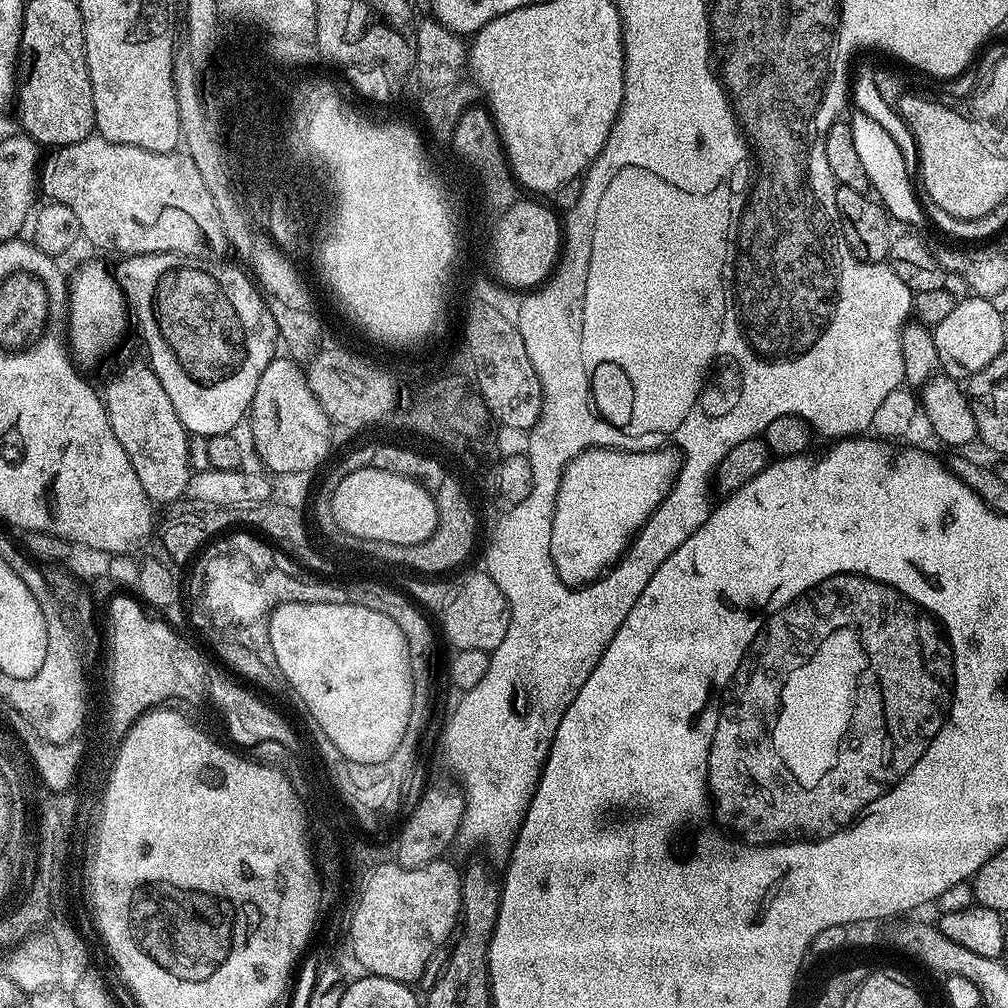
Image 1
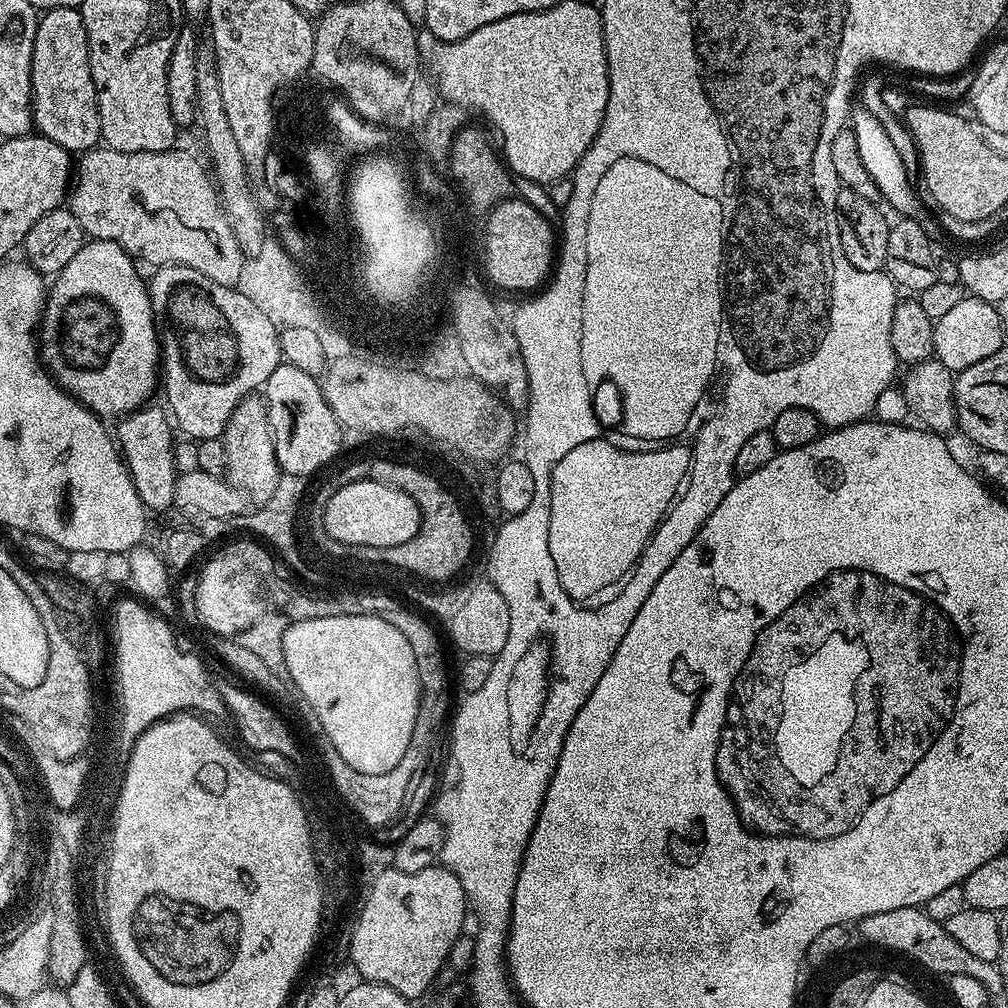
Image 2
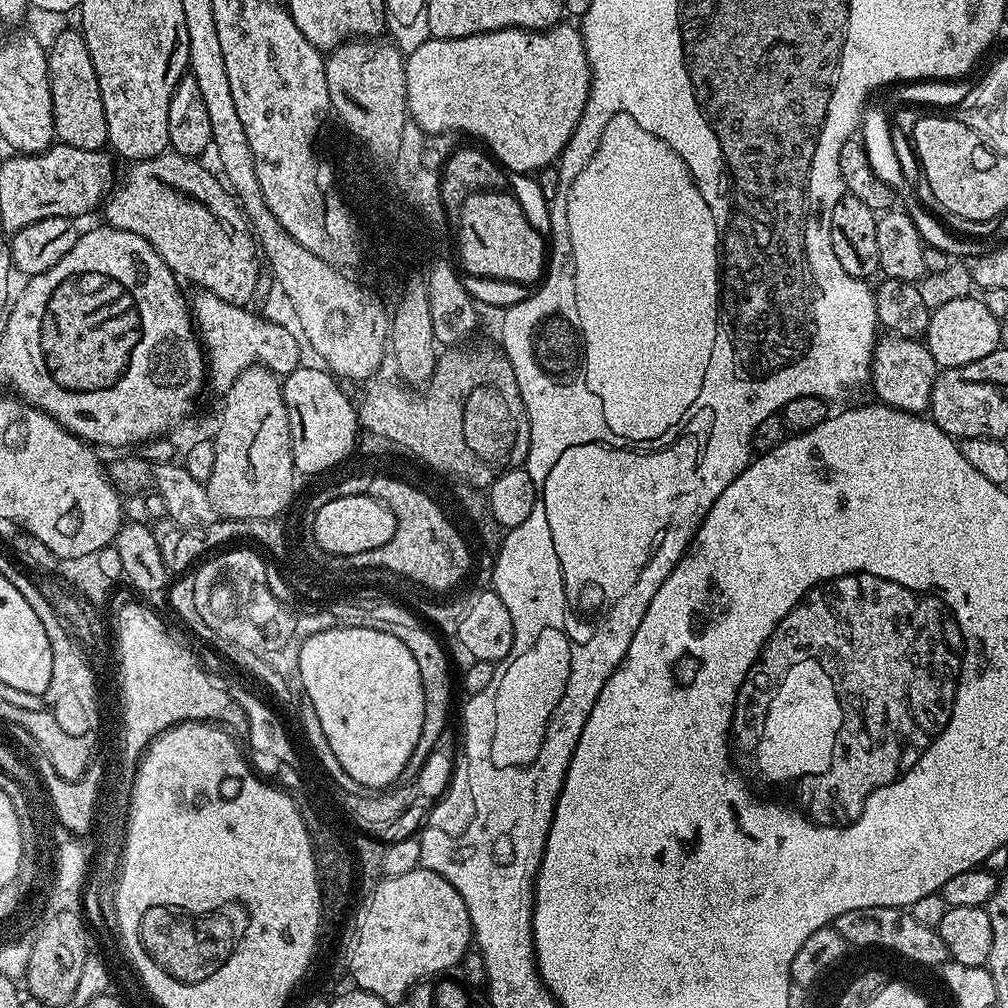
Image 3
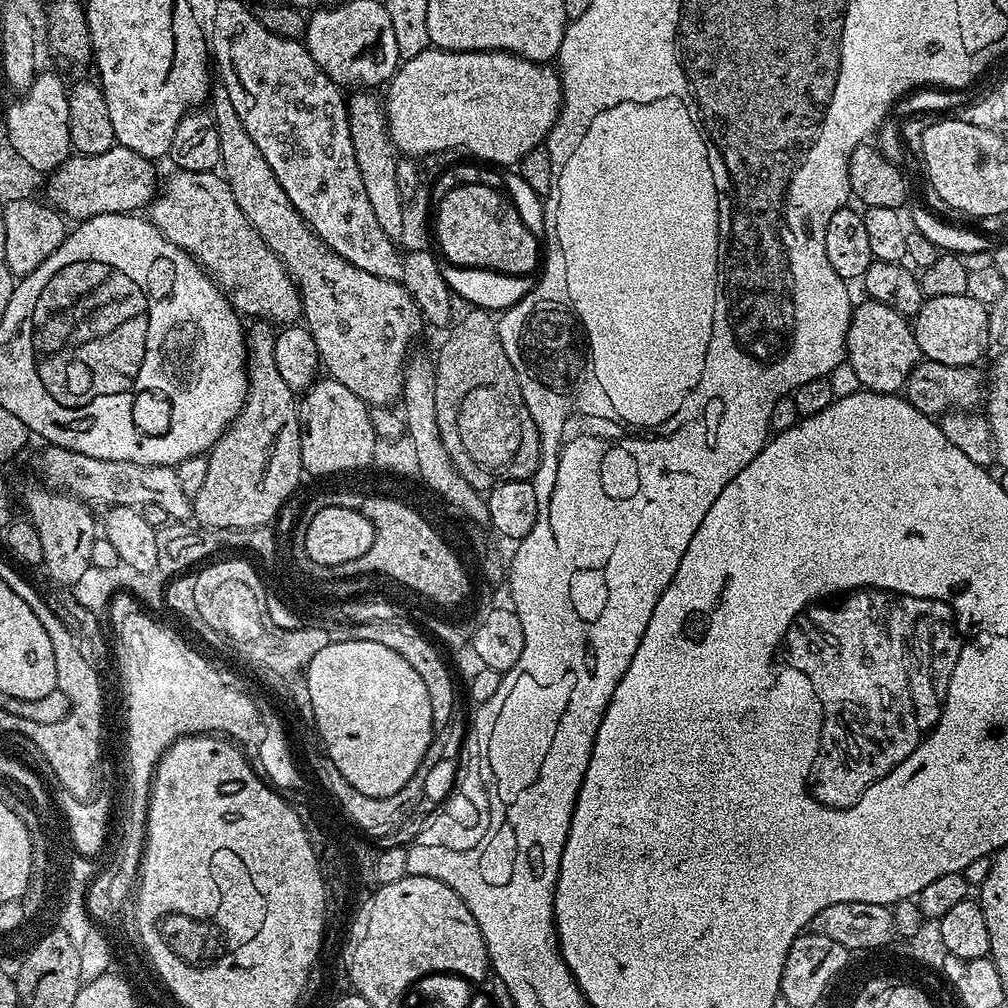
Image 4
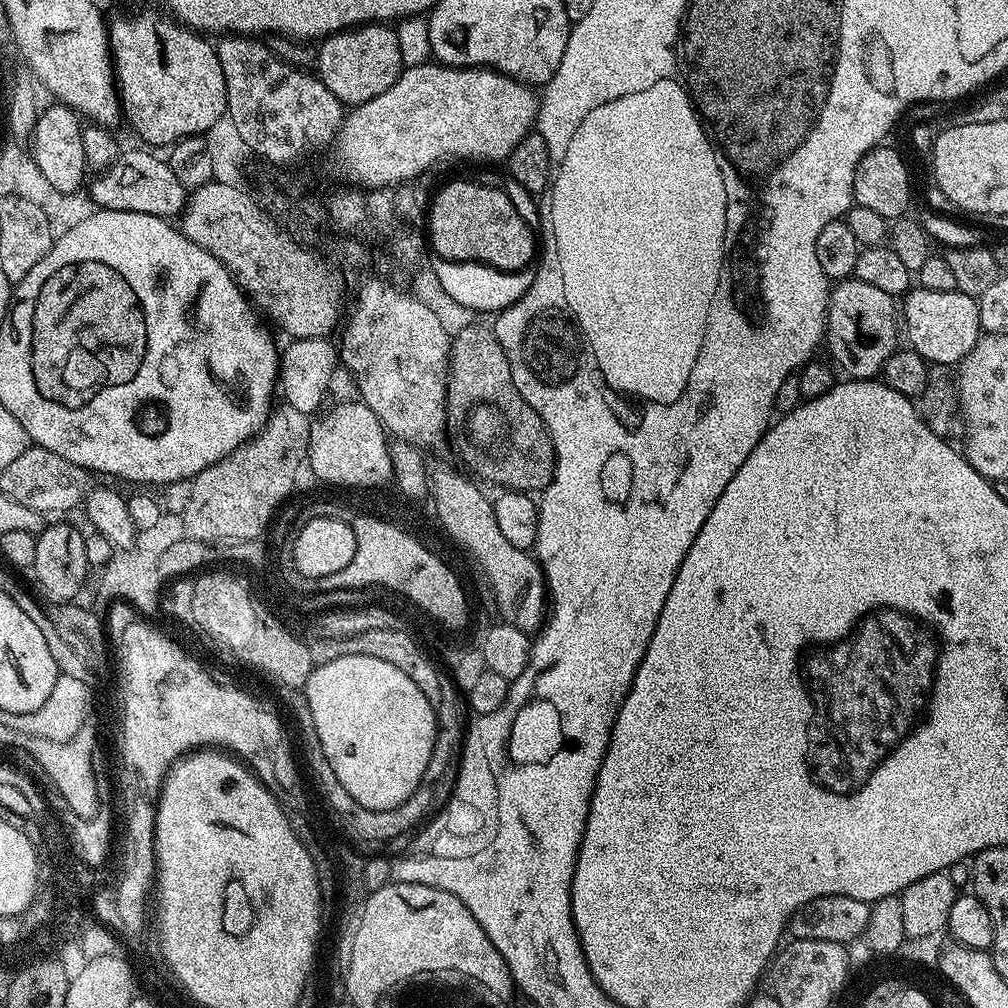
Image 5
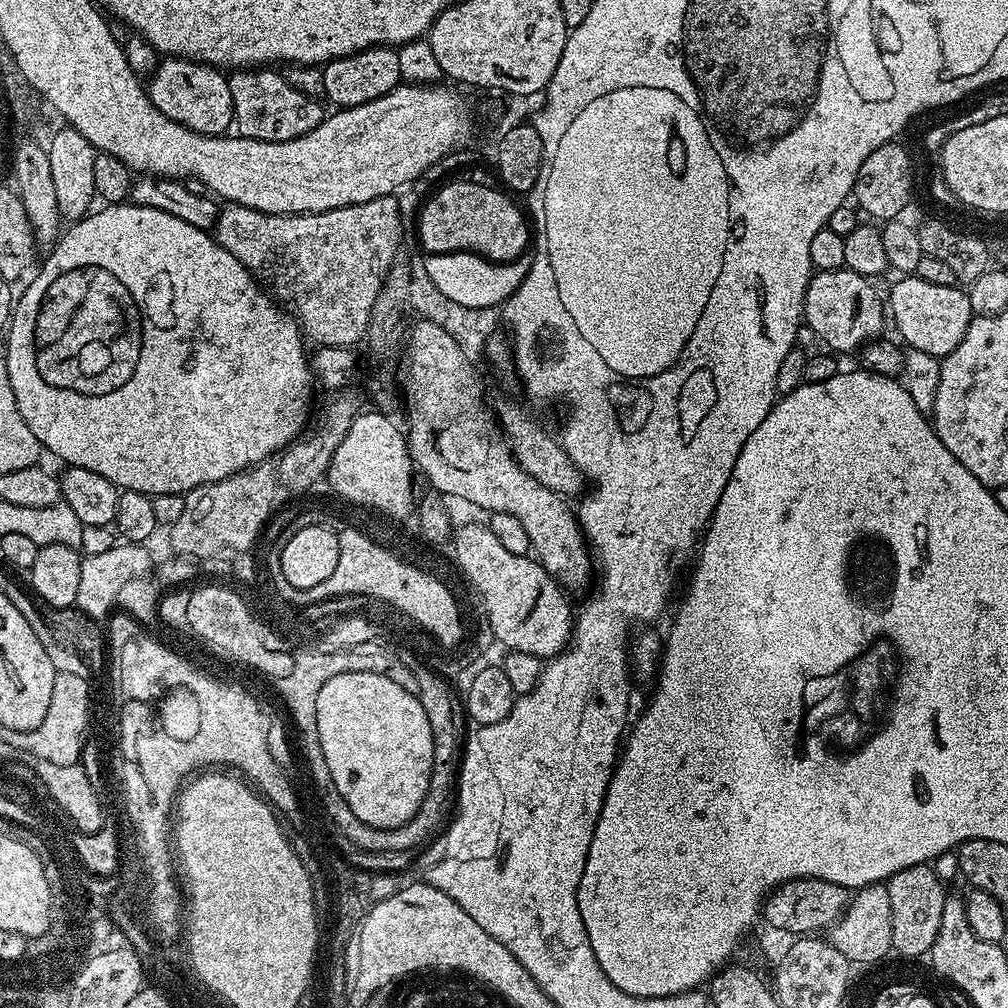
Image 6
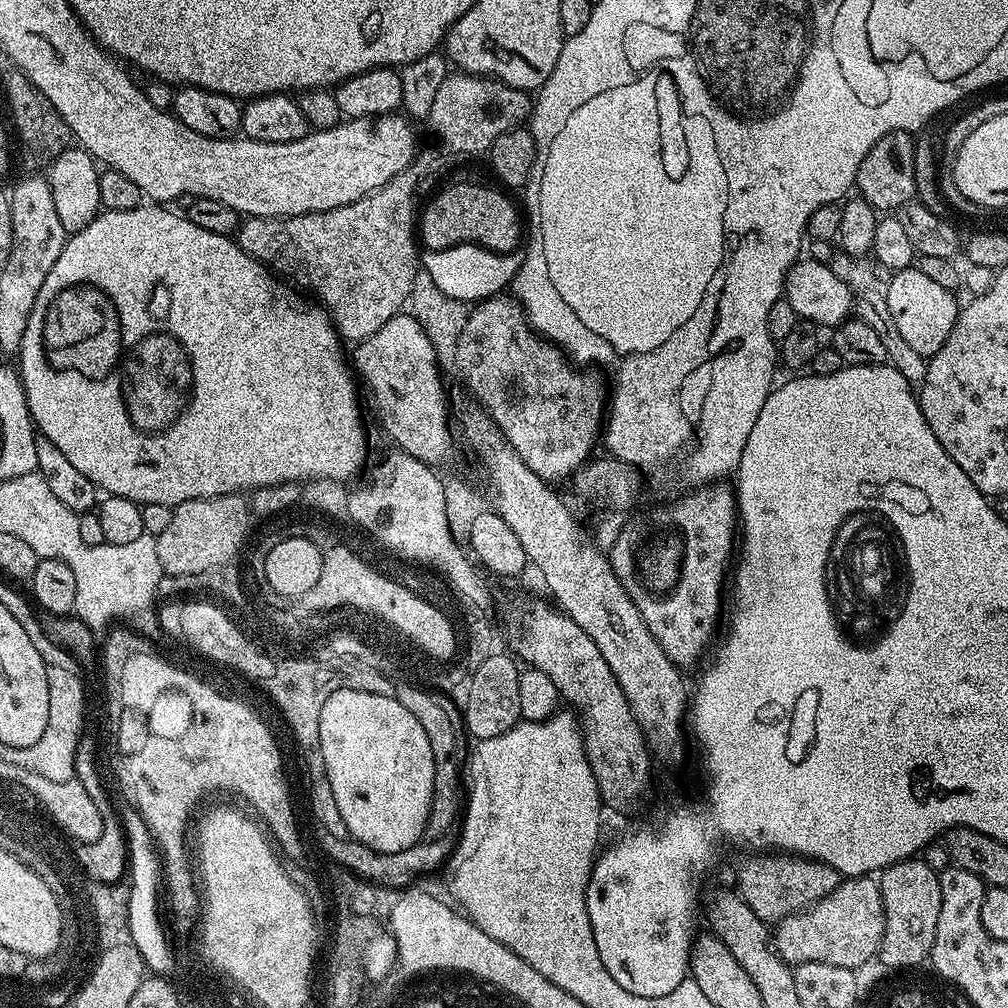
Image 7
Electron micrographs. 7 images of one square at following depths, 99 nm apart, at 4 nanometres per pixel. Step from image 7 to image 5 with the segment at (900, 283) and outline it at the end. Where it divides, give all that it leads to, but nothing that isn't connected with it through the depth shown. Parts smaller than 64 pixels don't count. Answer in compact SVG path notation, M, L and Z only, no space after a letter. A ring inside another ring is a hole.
M916 286L902 300L902 328L908 331L907 343L929 365L959 365L980 341L982 329L979 322L977 297L967 296L959 290L926 290Z

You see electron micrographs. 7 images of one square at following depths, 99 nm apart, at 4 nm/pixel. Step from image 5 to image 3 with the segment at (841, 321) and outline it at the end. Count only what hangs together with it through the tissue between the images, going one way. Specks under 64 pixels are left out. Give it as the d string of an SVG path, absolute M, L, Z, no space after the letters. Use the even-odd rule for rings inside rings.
M891 334L881 335L877 339L876 348L872 351L870 388L876 391L875 399L879 403L889 404L903 412L927 413L937 375L938 369L927 343Z

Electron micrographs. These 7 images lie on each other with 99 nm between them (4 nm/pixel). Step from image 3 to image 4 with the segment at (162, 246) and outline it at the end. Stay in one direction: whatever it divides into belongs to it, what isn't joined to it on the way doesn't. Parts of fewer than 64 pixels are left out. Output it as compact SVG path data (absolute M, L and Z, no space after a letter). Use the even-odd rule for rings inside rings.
M215 171L209 172L172 172L168 181L163 181L162 191L150 205L152 225L174 246L178 246L187 256L191 256L224 291L233 308L244 318L263 318L271 320L273 325L288 326L299 321L302 316L300 290L296 287L292 276L284 268L284 263L268 249L268 244L254 230L252 223L242 214L238 202L234 202L234 194L230 194L230 186L223 175Z

